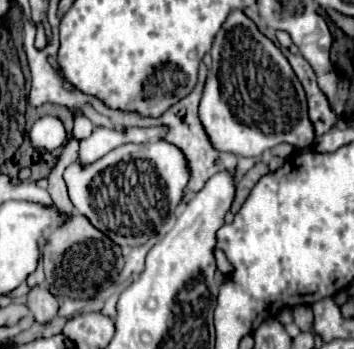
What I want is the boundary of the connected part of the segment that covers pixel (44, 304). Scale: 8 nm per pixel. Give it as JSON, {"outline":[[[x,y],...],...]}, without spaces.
{"outline":[[[37,286],[27,294],[27,308],[31,310],[39,324],[49,324],[57,316],[59,304],[57,298],[47,288]]]}

